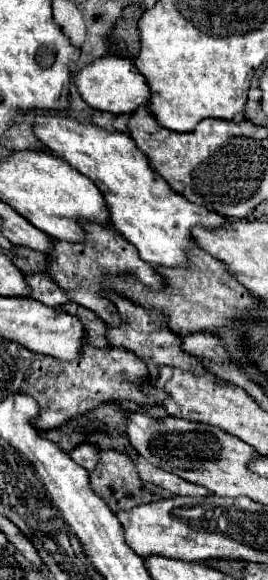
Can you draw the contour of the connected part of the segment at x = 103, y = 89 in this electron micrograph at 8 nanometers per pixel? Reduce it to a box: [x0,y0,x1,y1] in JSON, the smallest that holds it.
[76,56,150,114]

